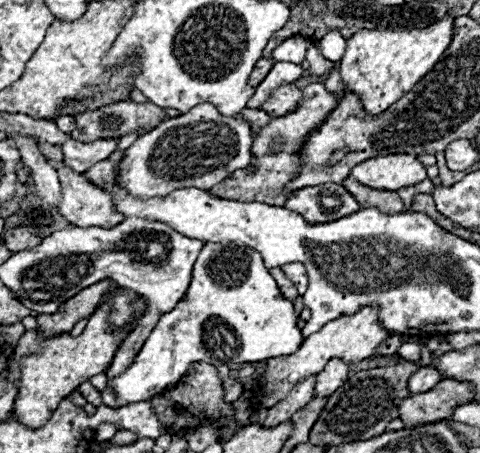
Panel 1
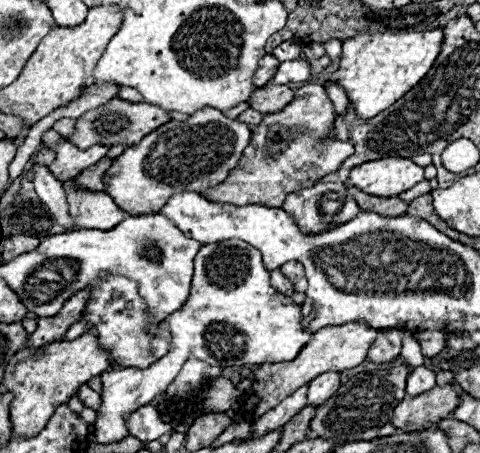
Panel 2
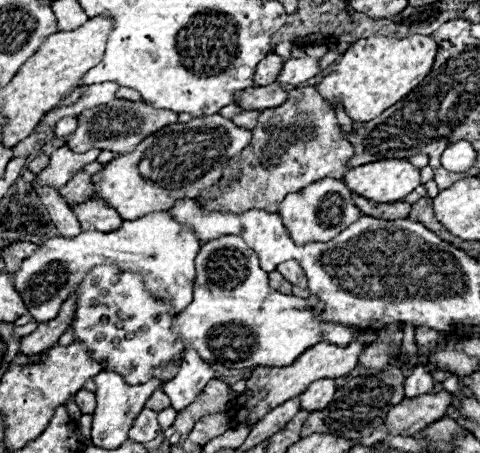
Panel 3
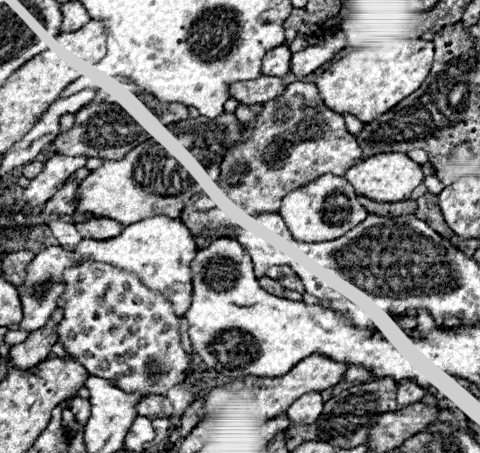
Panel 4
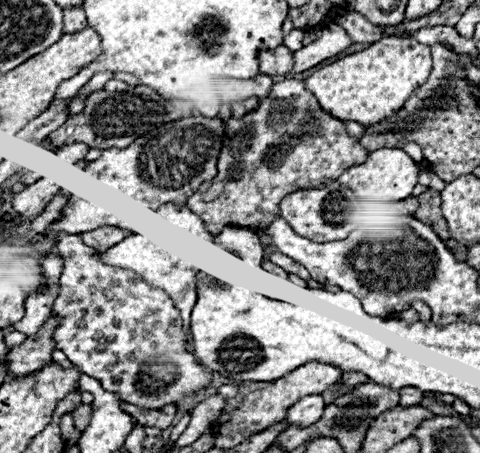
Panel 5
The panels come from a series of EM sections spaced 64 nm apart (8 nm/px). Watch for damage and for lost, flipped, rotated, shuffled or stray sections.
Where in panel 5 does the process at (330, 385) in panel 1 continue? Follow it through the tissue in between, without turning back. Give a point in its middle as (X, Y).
(309, 410)

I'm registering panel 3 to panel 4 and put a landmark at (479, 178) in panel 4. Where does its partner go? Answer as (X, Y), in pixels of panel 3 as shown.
(474, 183)

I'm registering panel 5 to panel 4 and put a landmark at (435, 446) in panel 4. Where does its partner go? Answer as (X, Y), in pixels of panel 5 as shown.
(437, 447)

